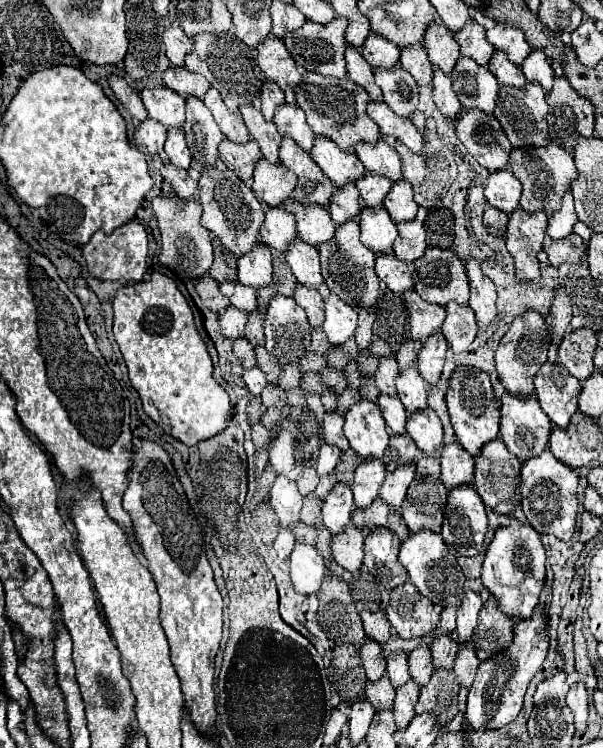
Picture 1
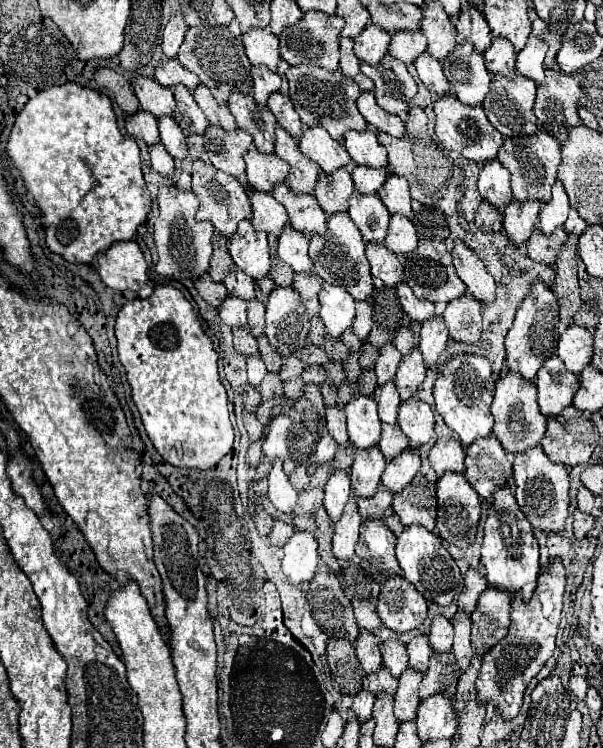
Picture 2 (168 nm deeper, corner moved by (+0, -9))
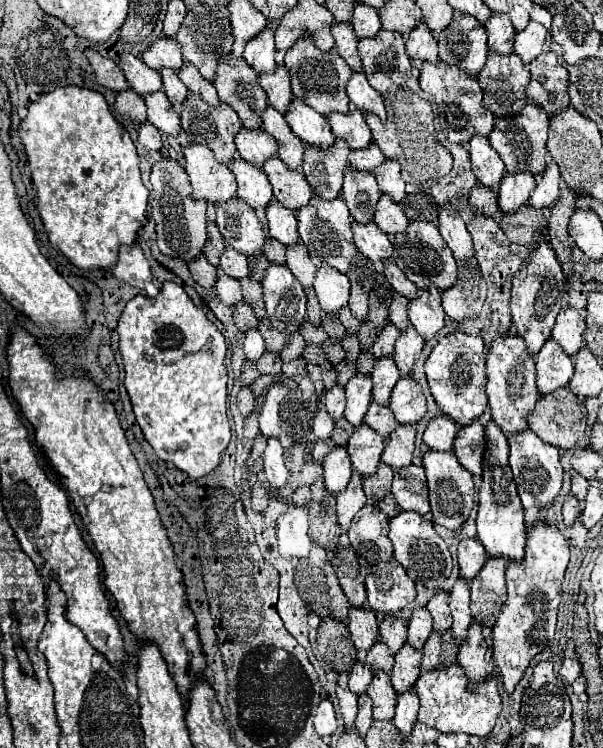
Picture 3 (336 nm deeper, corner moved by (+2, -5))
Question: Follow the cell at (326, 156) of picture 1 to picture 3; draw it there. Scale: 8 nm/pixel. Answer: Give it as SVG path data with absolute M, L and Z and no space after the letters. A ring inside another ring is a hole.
M292 100L290 110L286 114L286 122L290 124L292 132L304 144L308 144L312 148L330 150L336 142L336 136L332 134L328 120L300 100Z

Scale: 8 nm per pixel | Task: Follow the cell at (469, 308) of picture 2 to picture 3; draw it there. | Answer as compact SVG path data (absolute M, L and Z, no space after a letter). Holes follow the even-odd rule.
M460 266L456 286L442 292L442 306L454 322L472 320L480 314L486 298L486 282L478 266Z

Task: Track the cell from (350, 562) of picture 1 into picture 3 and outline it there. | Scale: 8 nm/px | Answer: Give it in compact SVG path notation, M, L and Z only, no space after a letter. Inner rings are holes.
M354 472L344 494L338 494L336 498L336 514L338 514L338 522L344 532L348 530L352 518L364 504L366 504L366 496L362 492L362 478Z

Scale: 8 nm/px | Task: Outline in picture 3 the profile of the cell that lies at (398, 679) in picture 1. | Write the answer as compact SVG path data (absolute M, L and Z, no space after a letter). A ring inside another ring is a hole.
M386 616L380 624L380 642L384 642L390 654L396 654L406 644L406 622L394 616Z

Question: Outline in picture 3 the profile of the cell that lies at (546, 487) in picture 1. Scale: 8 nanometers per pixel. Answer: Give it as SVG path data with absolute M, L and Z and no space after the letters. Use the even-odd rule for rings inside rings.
M524 430L520 434L514 434L510 440L510 468L514 474L514 482L518 486L518 496L522 500L524 510L536 508L536 510L544 510L550 504L554 504L554 500L560 494L562 488L562 464L560 464L560 450L556 446L544 444L532 430Z

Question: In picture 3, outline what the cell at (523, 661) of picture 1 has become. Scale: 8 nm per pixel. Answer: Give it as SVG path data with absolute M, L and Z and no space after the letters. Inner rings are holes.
M538 520L536 526L528 528L524 562L520 566L512 566L510 562L506 568L508 600L498 616L496 626L492 628L492 658L498 668L502 688L510 696L514 694L514 688L522 680L532 658L546 650L554 640L556 614L562 594L560 586L568 558L568 542L560 530Z

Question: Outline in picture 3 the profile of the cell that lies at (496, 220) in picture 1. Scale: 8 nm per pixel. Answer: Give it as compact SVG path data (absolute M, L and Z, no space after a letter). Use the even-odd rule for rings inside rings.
M476 185L470 190L469 205L474 214L493 217L499 210L497 193L482 185Z

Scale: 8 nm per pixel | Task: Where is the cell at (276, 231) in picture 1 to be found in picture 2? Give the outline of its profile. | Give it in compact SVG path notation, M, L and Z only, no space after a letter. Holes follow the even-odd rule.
M250 190L250 206L252 206L252 226L256 230L264 230L270 238L278 238L282 228L288 224L288 216L282 204L274 200L272 194Z

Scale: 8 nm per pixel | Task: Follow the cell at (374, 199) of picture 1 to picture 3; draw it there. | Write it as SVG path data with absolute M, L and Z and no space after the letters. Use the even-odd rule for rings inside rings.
M376 144L368 146L368 150L352 150L350 152L350 168L358 170L358 172L372 172L374 168L378 168L386 158L380 152L380 148Z

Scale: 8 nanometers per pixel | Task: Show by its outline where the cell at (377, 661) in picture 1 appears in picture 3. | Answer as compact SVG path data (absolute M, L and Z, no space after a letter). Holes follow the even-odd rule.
M364 606L360 610L350 608L350 612L348 612L348 630L350 630L350 638L352 638L354 646L358 650L368 652L378 640L376 614L368 606Z

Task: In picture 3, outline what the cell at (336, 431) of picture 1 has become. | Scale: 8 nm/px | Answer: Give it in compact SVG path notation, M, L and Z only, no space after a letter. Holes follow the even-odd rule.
M334 386L334 390L326 390L324 394L324 404L328 408L328 414L334 422L338 422L344 416L344 408L346 408L346 398L344 398L344 388Z

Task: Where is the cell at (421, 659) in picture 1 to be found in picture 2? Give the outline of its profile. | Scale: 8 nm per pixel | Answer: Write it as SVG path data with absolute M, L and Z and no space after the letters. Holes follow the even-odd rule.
M418 634L408 642L408 656L410 656L410 666L418 672L424 672L428 668L428 660L430 660L430 642L426 634Z

